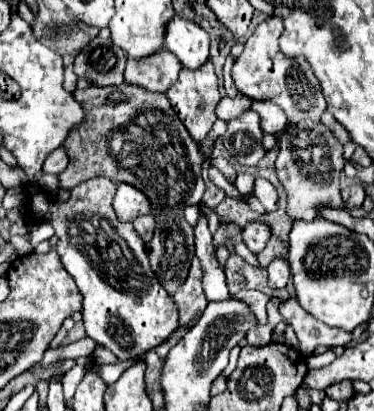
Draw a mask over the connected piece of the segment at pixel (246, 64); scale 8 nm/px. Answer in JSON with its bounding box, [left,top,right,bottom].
[232,18,326,122]

